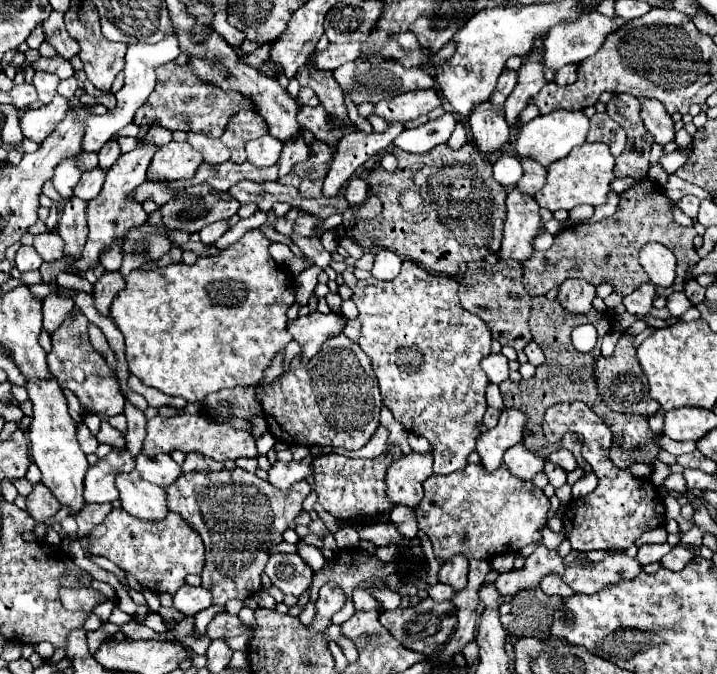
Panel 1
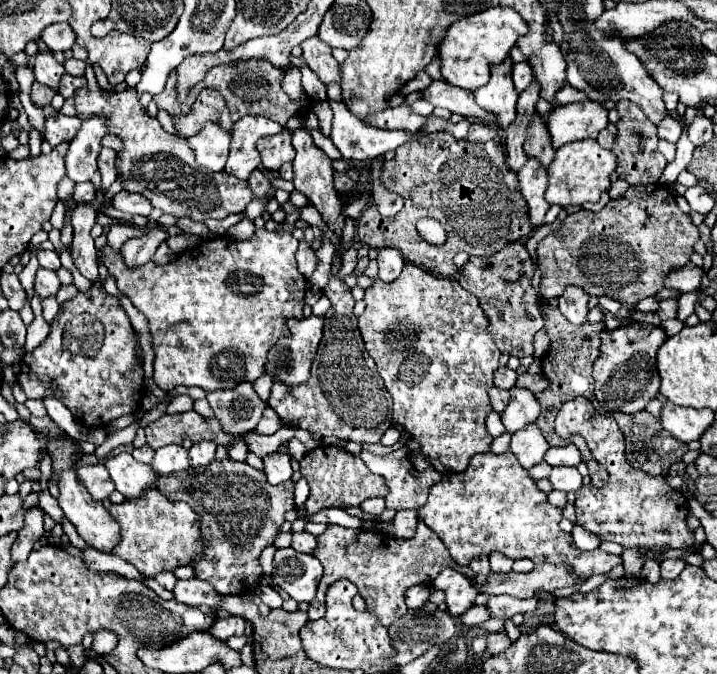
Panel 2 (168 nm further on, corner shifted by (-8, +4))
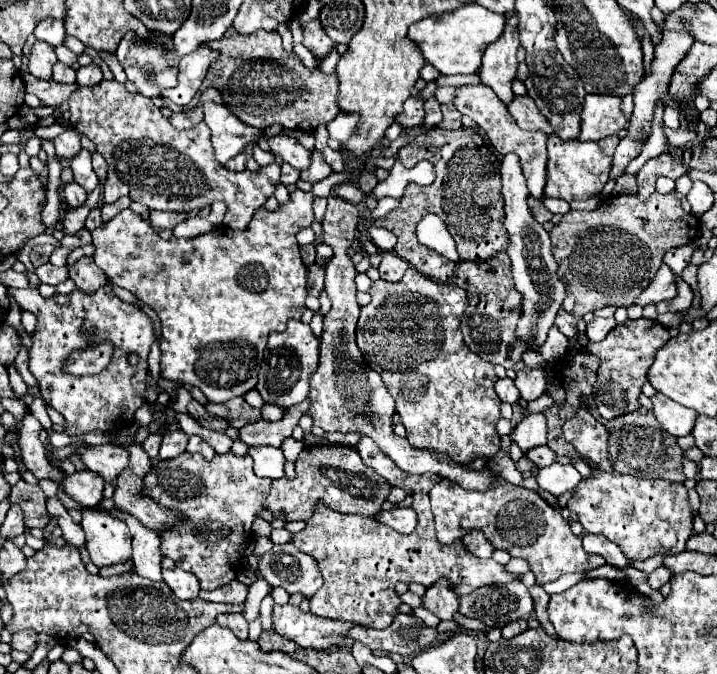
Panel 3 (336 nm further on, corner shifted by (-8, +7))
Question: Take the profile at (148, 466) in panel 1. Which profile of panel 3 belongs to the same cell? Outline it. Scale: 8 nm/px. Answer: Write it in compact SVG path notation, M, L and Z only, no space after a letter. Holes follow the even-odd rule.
M183 430L169 432L167 436L163 436L161 450L159 450L159 460L171 460L171 456L183 454L185 448L187 448L187 434Z

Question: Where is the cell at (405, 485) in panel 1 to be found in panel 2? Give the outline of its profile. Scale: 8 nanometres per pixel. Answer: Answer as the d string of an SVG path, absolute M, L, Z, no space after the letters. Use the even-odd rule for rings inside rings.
M405 447L405 449L399 449L399 451L393 451L393 453L389 453L389 455L373 455L373 453L369 453L369 451L363 449L363 451L359 453L359 457L361 457L363 463L369 467L371 473L377 473L377 475L381 475L381 477L385 479L385 483L387 483L387 487L389 487L389 495L385 497L385 501L387 501L387 507L389 507L389 509L395 509L395 511L399 511L399 509L419 509L419 507L423 507L425 501L427 501L429 489L431 489L437 481L441 481L441 477L443 477L441 473L437 473L437 471L427 463L425 457L419 457L419 455L411 453L407 447Z

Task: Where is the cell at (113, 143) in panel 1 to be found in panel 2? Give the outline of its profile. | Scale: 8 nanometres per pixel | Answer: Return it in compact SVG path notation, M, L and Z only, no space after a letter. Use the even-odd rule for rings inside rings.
M103 147L101 151L99 151L99 157L97 157L97 165L99 165L99 173L101 173L101 181L103 181L103 185L101 185L101 189L105 191L115 179L117 179L117 175L115 175L115 151L113 149L107 149L107 147Z

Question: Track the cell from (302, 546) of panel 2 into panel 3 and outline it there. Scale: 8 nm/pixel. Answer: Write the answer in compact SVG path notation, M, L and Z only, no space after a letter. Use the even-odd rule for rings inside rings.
M281 528L281 530L273 530L269 538L271 538L273 544L289 544L289 542L293 542L293 536L295 536L293 532Z

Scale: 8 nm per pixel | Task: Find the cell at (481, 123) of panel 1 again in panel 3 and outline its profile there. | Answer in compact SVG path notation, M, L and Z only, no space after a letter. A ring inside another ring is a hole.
M511 16L505 24L505 32L501 34L501 38L495 44L487 46L479 72L481 84L493 88L493 92L505 104L515 98L511 84L517 78L517 48L517 18Z

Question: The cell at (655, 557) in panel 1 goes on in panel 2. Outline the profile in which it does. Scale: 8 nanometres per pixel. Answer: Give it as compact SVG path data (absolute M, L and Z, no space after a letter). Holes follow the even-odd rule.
M509 449L499 455L497 453L475 455L463 473L445 475L439 483L435 483L435 487L431 487L429 501L417 513L425 521L425 525L429 525L439 535L439 539L449 549L451 559L459 565L467 565L473 557L477 557L481 553L489 555L493 551L501 551L511 559L525 557L525 559L531 559L533 563L545 563L545 561L555 563L555 565L563 563L581 579L589 579L591 575L599 575L599 573L607 575L615 565L621 563L619 555L609 555L601 549L579 551L573 545L571 535L559 529L559 521L563 517L561 509L553 507L547 501L547 493L543 493L535 487L535 481L527 475L527 471L519 465L517 457Z

